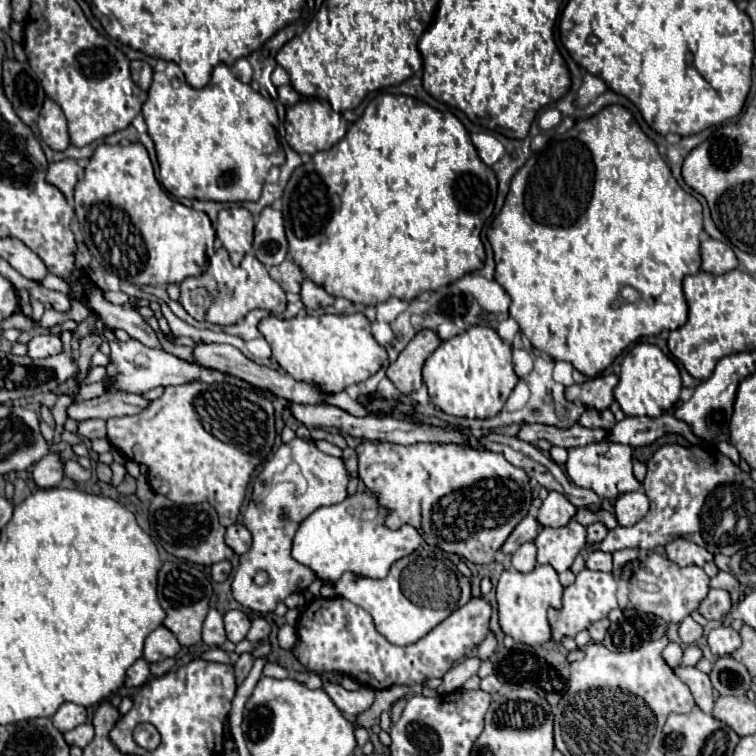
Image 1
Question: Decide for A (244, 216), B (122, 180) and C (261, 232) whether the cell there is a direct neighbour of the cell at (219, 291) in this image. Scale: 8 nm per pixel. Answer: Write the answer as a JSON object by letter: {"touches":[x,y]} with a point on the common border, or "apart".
{"A":{"touches":[229,255]},"B":{"touches":[205,267]},"C":{"touches":[259,261]}}

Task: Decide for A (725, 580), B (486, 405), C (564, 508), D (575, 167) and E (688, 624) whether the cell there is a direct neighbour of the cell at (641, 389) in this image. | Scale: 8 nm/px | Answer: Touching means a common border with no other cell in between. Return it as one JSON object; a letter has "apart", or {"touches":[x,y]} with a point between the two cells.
{"A":"apart","B":"apart","C":"apart","D":{"touches":[629,347]},"E":"apart"}

